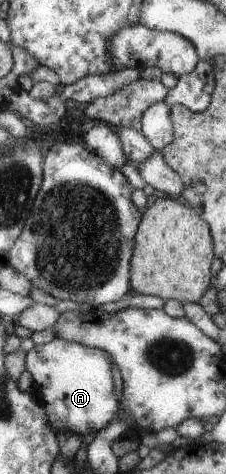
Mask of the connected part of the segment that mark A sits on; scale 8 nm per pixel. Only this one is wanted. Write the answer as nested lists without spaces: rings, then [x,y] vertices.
[[[56,336],[49,343],[35,345],[27,351],[24,369],[33,378],[31,394],[42,406],[53,434],[72,434],[81,439],[84,435],[97,434],[122,411],[120,397],[113,393],[109,360],[102,350]]]

